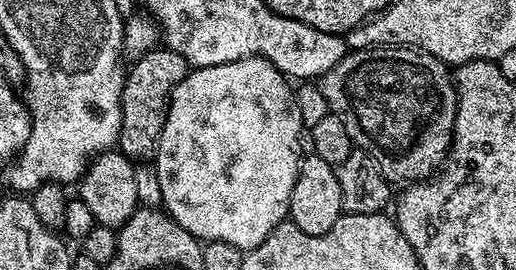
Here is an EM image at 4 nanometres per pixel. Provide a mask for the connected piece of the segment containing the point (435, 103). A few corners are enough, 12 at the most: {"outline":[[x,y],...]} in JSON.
{"outline":[[399,45],[323,74],[329,112],[388,182],[448,157],[450,66]]}

